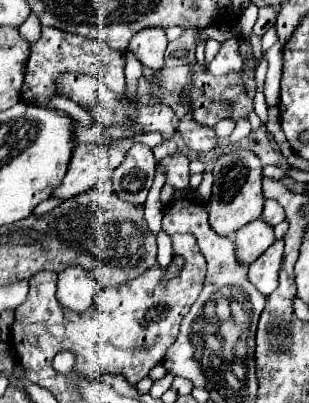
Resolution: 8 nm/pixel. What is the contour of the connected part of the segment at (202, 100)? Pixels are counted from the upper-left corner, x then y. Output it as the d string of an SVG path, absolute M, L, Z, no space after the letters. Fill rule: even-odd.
M193 66L193 84L191 84L191 110L193 118L205 126L215 126L223 118L239 120L253 110L253 96L255 96L255 78L249 78L245 72L241 76L227 74L227 76L211 76L203 66Z

